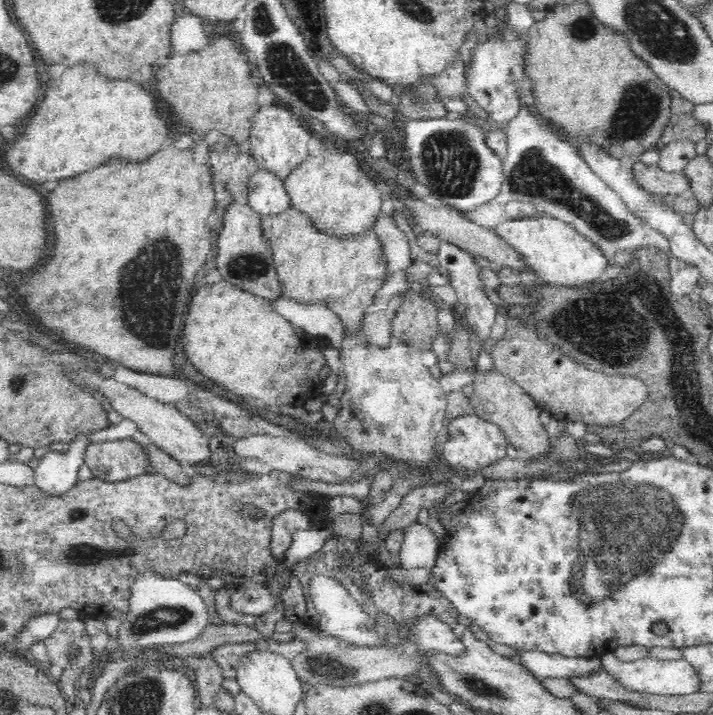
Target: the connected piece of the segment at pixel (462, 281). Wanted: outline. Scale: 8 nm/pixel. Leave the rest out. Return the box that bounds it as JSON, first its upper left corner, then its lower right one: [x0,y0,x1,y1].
[437,241,497,342]

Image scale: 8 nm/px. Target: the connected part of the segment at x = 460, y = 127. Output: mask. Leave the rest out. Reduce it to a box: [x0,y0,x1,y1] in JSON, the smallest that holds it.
[401,118,503,212]

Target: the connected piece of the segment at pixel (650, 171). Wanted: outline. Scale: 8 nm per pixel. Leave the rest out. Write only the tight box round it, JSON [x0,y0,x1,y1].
[631,159,691,196]

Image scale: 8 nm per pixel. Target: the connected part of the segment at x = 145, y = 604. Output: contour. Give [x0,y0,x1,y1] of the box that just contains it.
[117,573,209,656]

